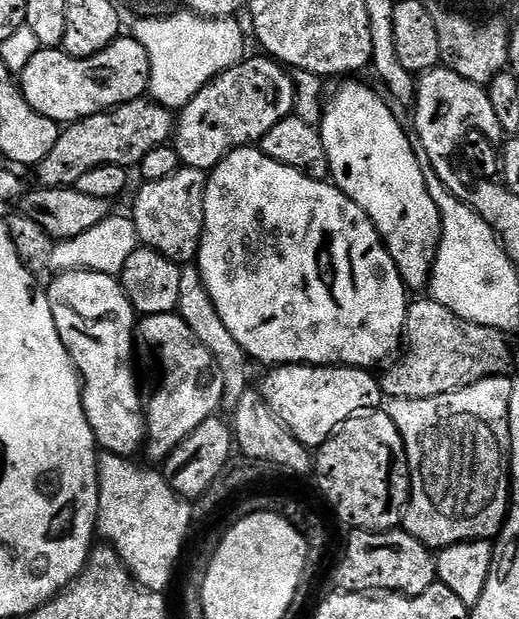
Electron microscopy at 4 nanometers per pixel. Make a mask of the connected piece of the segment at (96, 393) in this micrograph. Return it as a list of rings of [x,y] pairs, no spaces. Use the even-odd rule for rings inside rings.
[[[72,269],[66,273],[56,274],[52,278],[54,281],[47,285],[47,292],[49,294],[49,302],[51,303],[51,311],[53,312],[53,318],[55,319],[55,327],[59,331],[61,336],[61,342],[67,347],[67,351],[73,357],[73,363],[77,366],[77,371],[81,375],[83,382],[83,388],[81,391],[81,402],[85,408],[85,414],[87,419],[91,423],[93,428],[93,438],[96,439],[98,446],[104,452],[114,453],[120,457],[132,458],[133,452],[140,450],[145,444],[145,410],[147,408],[146,402],[143,400],[143,393],[141,397],[141,385],[137,382],[137,365],[133,362],[133,349],[135,353],[135,326],[138,324],[139,317],[135,312],[133,305],[127,299],[125,289],[121,286],[120,280],[117,277],[111,275],[103,275],[102,273],[96,273],[95,271],[87,271],[86,269]]]

